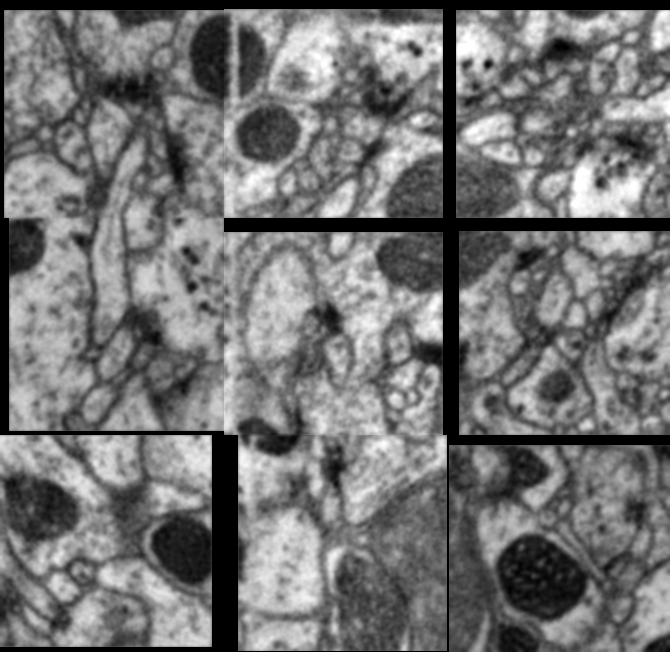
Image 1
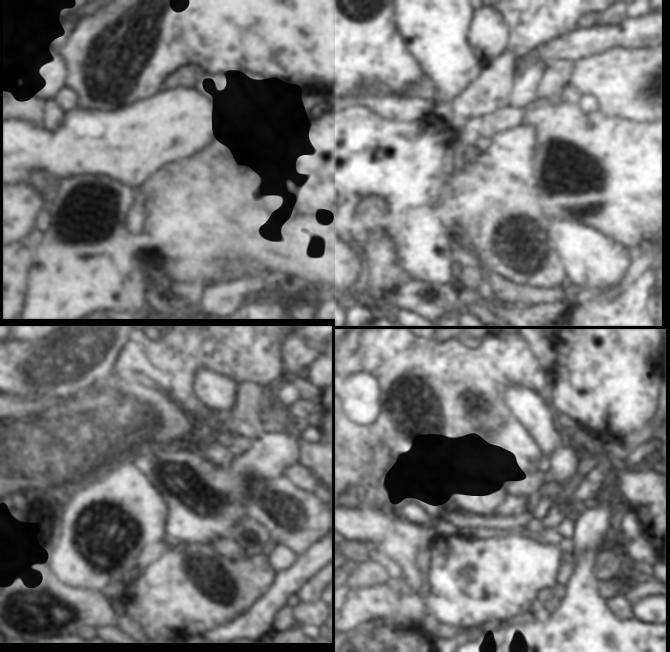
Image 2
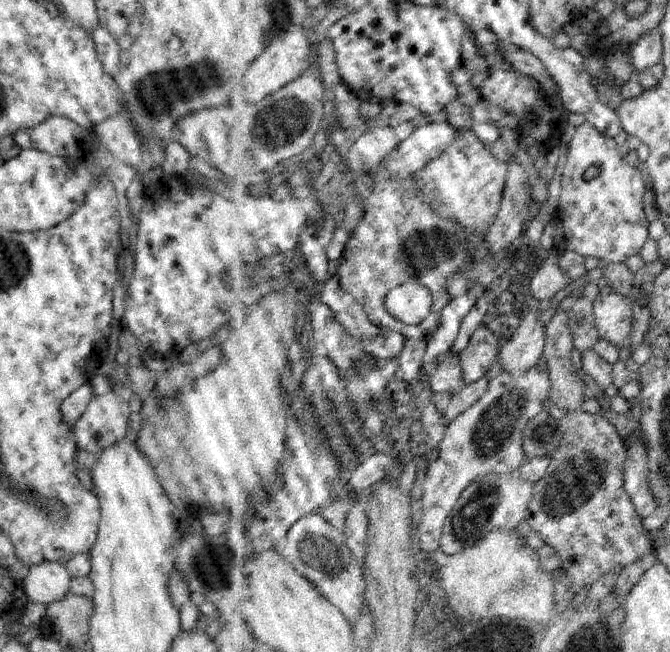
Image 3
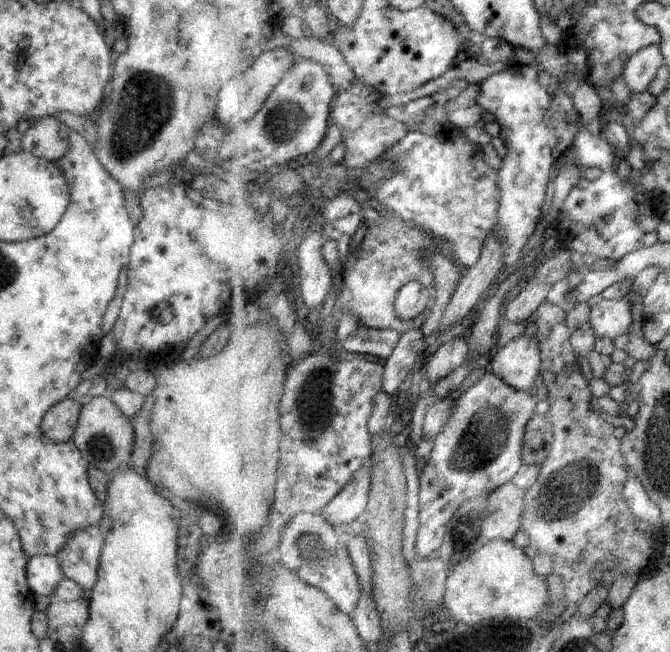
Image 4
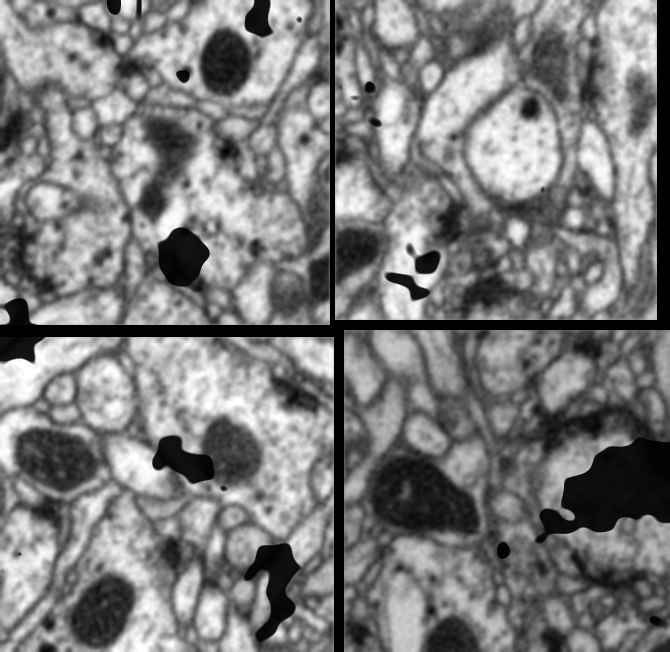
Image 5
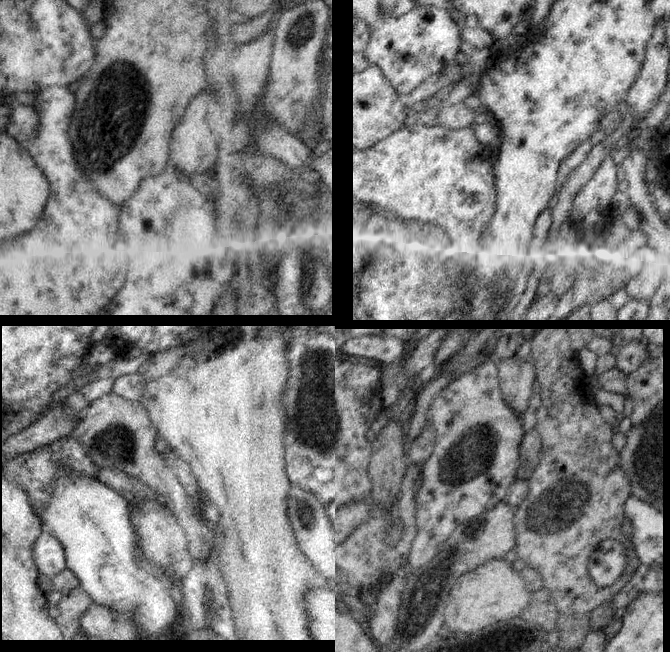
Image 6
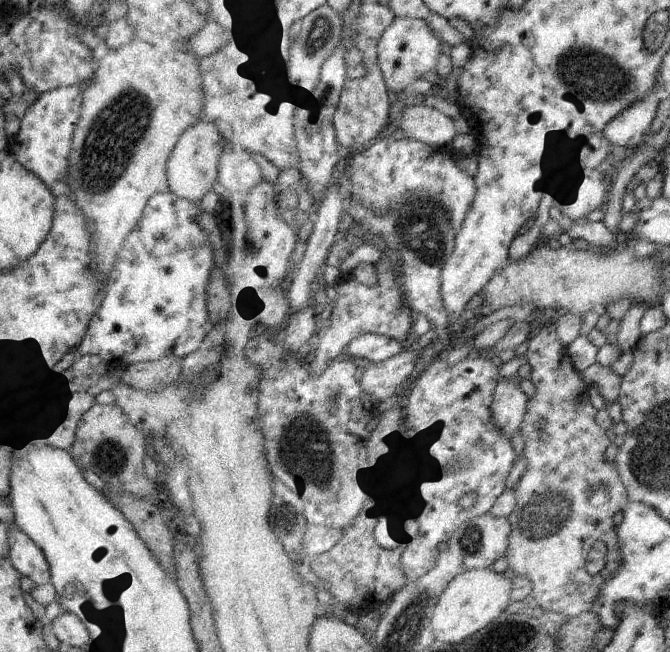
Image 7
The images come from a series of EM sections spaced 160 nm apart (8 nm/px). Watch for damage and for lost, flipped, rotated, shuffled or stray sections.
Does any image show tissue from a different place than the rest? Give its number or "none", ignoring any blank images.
5

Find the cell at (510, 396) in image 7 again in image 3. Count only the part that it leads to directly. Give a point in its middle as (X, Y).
(521, 352)

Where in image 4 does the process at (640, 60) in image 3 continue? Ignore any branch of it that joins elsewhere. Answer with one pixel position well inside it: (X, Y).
(642, 69)

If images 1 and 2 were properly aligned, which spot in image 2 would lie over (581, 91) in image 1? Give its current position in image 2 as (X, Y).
(600, 536)

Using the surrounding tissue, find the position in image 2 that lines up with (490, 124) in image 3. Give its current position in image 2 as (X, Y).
(549, 459)

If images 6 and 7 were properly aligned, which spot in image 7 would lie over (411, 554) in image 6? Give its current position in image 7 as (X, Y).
(409, 551)

